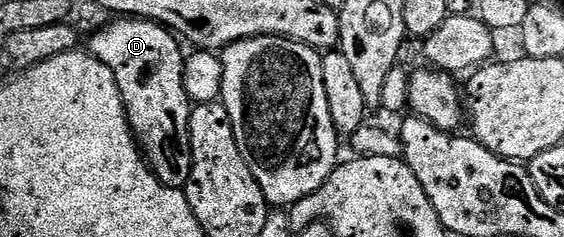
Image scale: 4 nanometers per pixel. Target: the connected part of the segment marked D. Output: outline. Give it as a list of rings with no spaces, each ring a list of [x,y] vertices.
[[[116,18],[113,24],[100,28],[86,45],[87,51],[114,74],[118,82],[118,90],[124,99],[124,108],[128,111],[128,124],[132,127],[132,135],[140,145],[144,159],[152,173],[167,188],[183,189],[192,173],[192,143],[190,142],[190,118],[194,107],[184,89],[184,61],[186,52],[180,49],[181,41],[169,32],[162,24],[153,20],[137,20],[135,18]]]

